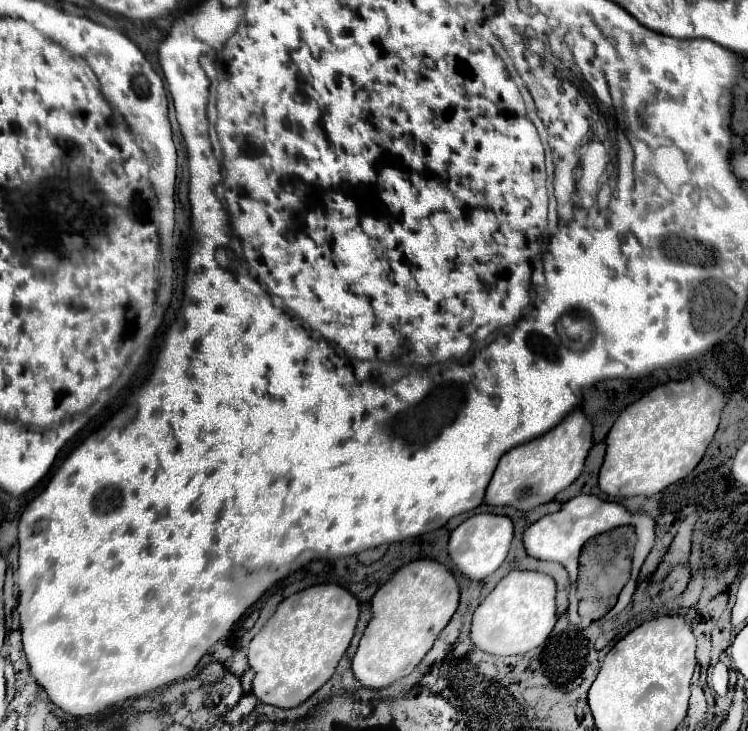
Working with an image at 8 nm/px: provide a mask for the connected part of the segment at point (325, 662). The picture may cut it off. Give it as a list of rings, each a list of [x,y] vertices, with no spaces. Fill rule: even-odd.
[[[333,583],[315,585],[287,597],[249,643],[247,659],[255,671],[253,695],[281,709],[301,705],[335,673],[337,663],[351,643],[357,619],[359,601],[347,589]]]

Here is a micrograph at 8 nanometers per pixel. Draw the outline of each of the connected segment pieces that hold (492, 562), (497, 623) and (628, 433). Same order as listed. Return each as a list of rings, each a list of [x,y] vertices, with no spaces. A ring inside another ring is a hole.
[[[479,513],[479,515],[469,517],[467,521],[463,521],[451,533],[447,551],[449,551],[449,557],[455,563],[455,567],[465,577],[469,577],[471,581],[483,581],[505,561],[507,551],[511,547],[511,539],[513,539],[513,523],[511,523],[509,517]]]
[[[511,571],[503,577],[487,599],[475,609],[471,623],[471,641],[477,649],[489,655],[523,655],[539,647],[555,625],[555,581],[537,571]],[[505,617],[525,633],[525,637],[505,637]],[[531,643],[531,647],[529,647]]]
[[[695,375],[687,381],[671,381],[651,389],[639,401],[629,405],[607,433],[605,459],[599,469],[599,489],[609,497],[617,497],[617,493],[619,497],[635,497],[635,495],[651,497],[663,491],[667,485],[687,477],[703,459],[705,449],[717,431],[723,405],[725,405],[723,391],[707,383],[701,375]]]

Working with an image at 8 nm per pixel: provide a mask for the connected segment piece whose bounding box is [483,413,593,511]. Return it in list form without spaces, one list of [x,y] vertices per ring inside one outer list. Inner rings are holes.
[[[571,413],[571,417],[567,417],[563,425],[551,429],[551,433],[507,451],[499,459],[483,501],[487,505],[511,505],[521,511],[549,503],[559,491],[569,487],[579,477],[585,457],[593,445],[591,431],[591,421],[583,413]]]

